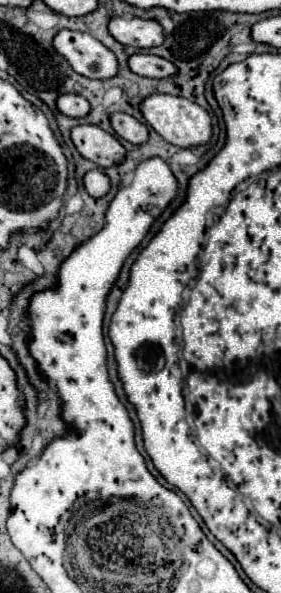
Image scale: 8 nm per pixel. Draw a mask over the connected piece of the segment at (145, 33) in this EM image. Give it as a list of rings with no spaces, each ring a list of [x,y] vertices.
[[[115,16],[109,20],[109,34],[123,46],[135,48],[153,48],[163,42],[163,28],[155,20],[125,20]]]

